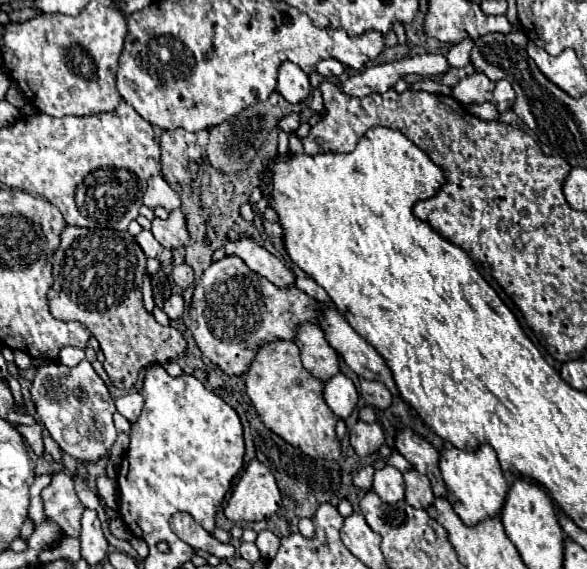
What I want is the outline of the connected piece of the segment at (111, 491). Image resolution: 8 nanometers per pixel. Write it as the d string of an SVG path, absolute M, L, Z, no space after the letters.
M98 477L98 493L102 495L102 499L106 501L106 505L114 511L118 511L118 501L120 501L120 493L118 493L118 485L114 479L110 477Z

